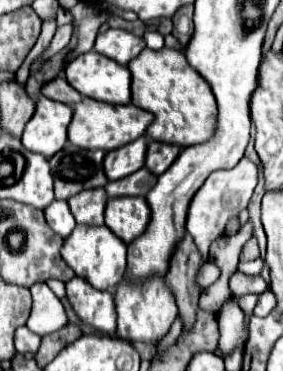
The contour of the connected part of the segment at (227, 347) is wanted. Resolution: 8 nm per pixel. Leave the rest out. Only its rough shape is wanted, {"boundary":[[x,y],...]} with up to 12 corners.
{"boundary":[[234,301],[218,313],[218,351],[230,355],[244,347],[248,329],[244,313]]}

